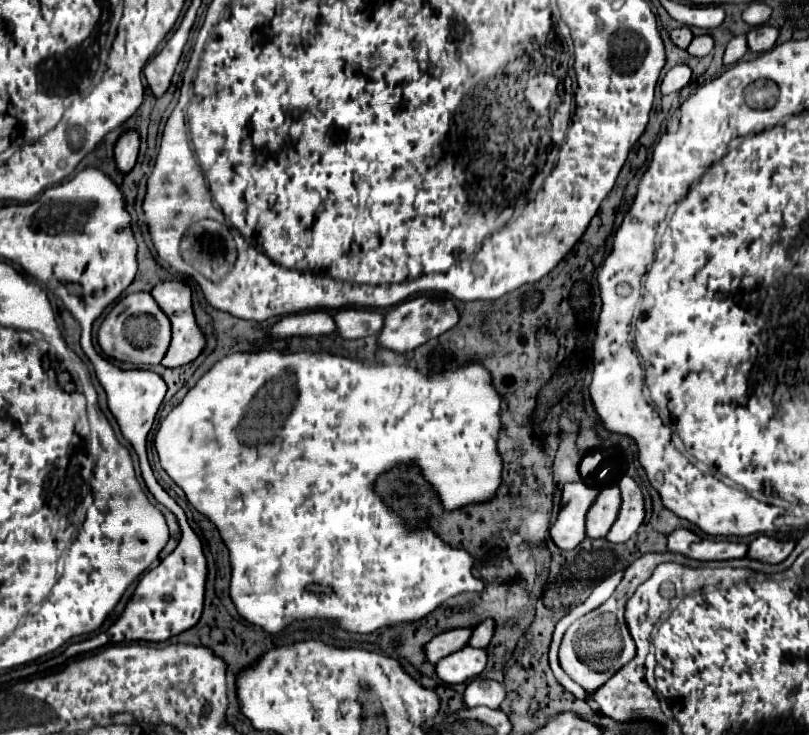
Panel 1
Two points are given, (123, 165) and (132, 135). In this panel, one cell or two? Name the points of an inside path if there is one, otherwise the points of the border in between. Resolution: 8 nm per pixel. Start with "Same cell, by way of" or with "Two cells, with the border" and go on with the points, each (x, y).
Same cell, by way of (129, 150)

